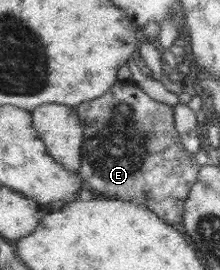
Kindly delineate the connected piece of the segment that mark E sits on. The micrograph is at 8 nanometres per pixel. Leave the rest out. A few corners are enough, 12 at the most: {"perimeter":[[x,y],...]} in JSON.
{"perimeter":[[124,75],[80,104],[83,183],[180,225],[202,165]]}

